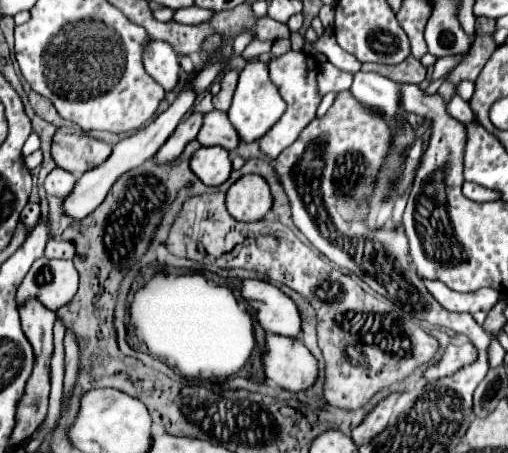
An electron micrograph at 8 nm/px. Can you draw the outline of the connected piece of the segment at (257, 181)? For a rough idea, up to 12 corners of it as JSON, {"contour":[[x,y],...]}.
{"contour":[[242,175],[226,191],[238,221],[258,221],[272,207],[260,175]]}

